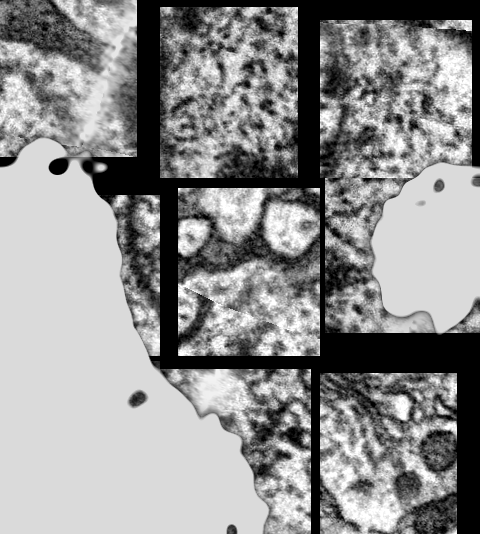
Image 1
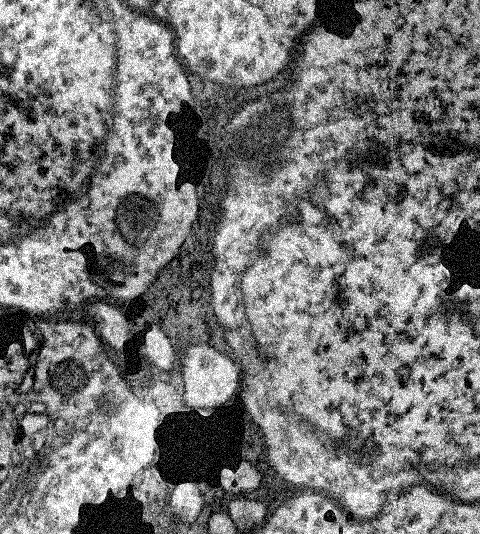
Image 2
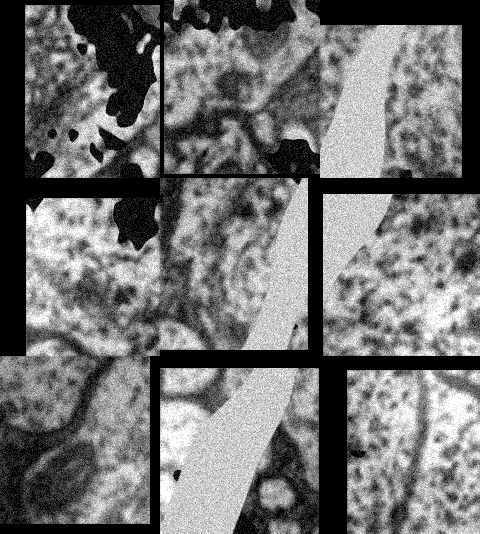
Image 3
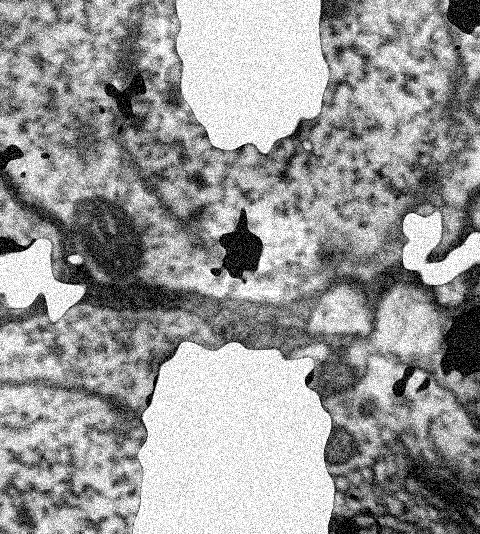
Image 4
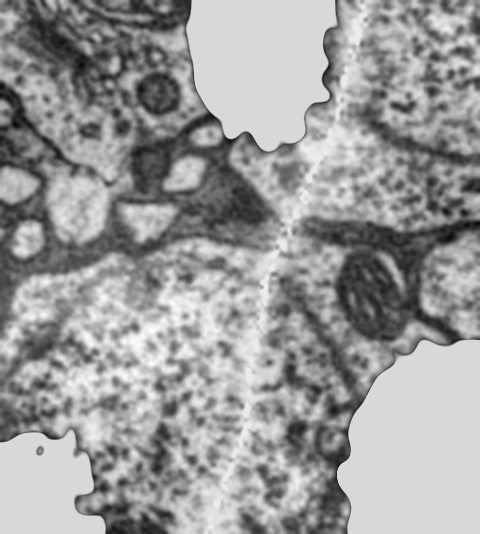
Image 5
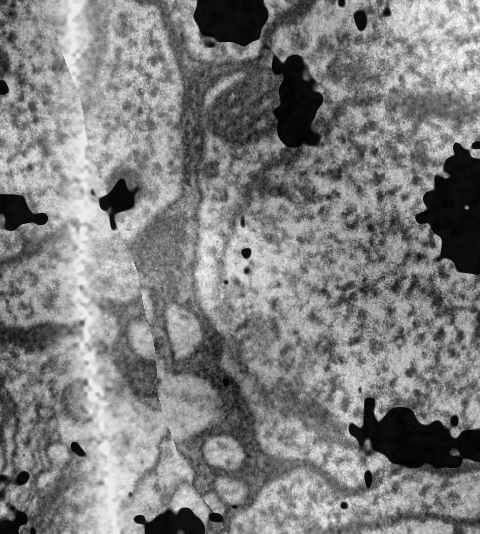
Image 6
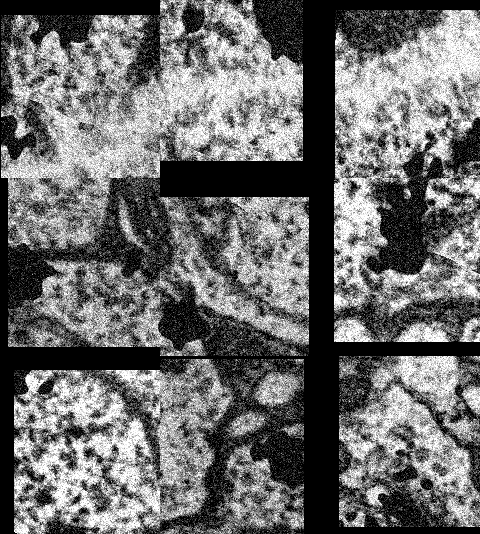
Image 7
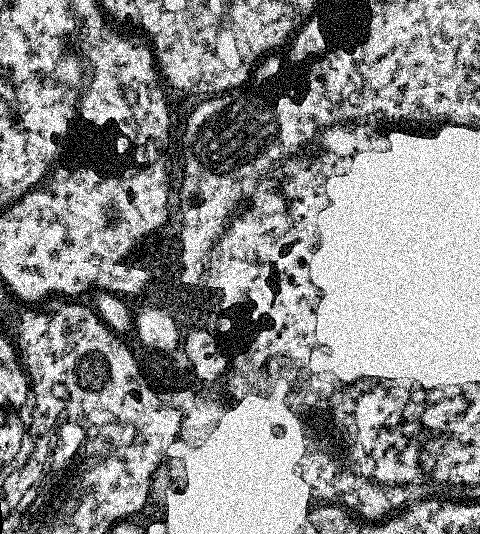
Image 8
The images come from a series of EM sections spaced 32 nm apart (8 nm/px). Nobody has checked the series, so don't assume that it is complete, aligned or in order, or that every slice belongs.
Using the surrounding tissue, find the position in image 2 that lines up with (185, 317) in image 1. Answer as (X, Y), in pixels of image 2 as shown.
(319, 506)

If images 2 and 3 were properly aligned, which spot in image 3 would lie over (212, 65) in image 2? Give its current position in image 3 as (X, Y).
(12, 410)

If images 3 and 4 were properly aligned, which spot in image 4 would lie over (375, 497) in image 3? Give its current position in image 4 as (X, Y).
(96, 427)

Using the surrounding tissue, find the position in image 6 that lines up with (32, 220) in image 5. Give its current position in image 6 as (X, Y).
(206, 449)

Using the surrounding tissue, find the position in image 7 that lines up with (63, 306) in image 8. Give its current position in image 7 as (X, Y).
(220, 472)

